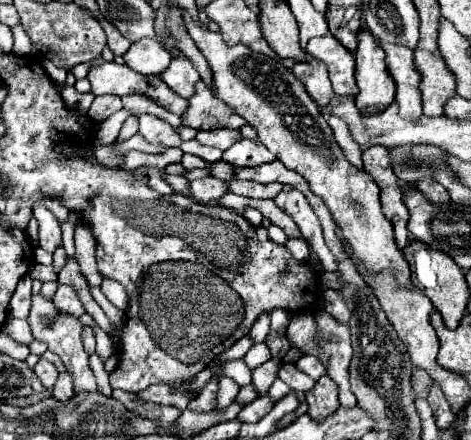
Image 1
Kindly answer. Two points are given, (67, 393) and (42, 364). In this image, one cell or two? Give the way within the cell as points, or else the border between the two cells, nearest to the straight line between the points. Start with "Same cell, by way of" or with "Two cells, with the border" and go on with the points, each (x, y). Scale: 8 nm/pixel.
Two cells, with the border (50, 392), (53, 390), (53, 387), (55, 386), (55, 383), (57, 382), (58, 376), (60, 374)

